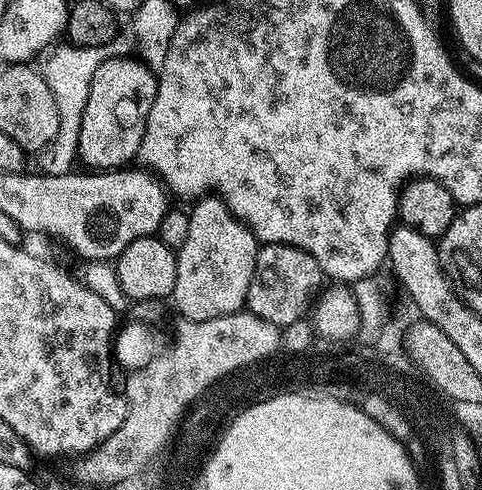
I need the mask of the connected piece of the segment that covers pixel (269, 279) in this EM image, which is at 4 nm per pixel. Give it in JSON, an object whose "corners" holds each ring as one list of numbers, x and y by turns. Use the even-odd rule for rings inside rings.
{"corners":[[280,242,260,245,253,280,247,293,246,309,261,320,269,320,269,324,280,328,288,326,312,309,324,282,323,269,309,252]]}

